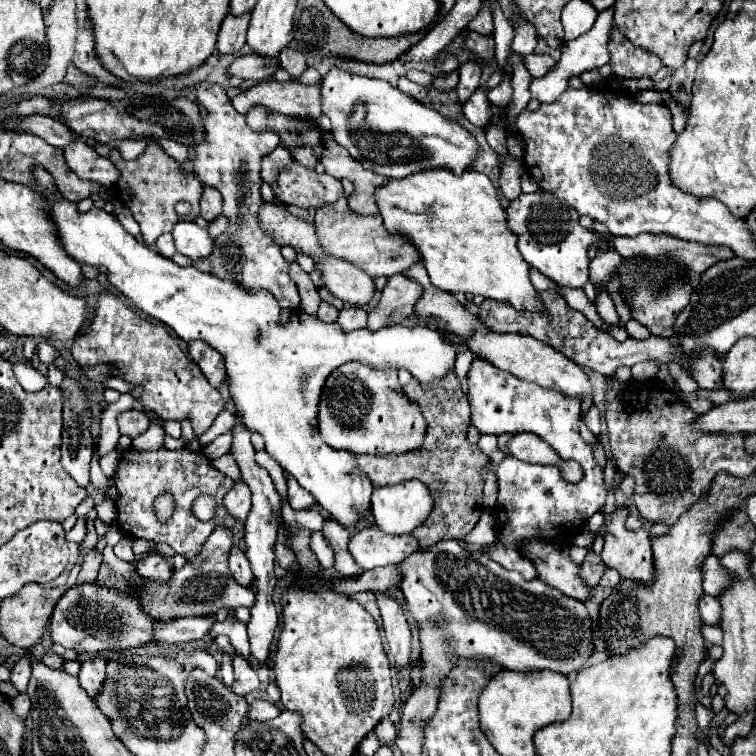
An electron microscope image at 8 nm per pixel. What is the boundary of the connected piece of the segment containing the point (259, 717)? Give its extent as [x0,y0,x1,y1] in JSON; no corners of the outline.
[249,700,279,722]

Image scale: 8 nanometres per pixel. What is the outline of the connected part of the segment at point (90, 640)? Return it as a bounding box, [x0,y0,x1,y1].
[49,580,157,656]

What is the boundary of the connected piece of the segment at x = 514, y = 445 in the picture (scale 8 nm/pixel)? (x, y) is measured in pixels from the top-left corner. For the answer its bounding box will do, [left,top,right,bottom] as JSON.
[507,434,559,464]

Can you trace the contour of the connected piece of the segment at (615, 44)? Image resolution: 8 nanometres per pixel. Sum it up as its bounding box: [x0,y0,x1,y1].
[611,28,663,78]

